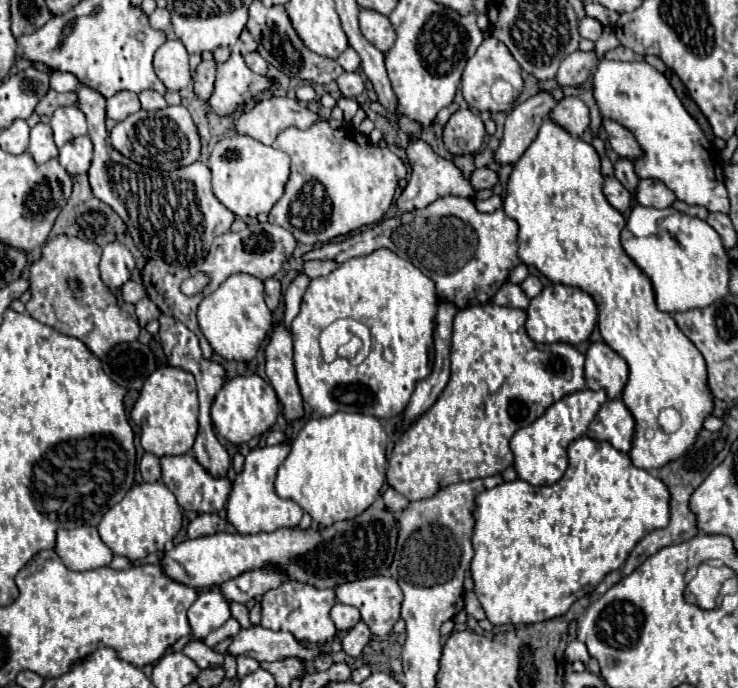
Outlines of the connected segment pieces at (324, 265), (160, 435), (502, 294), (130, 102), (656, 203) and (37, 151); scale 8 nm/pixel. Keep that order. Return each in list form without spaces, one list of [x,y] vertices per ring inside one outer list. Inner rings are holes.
[[[312,260],[312,262],[306,262],[302,272],[312,280],[312,278],[318,278],[318,276],[326,276],[330,274],[338,264],[336,262],[330,262],[330,260]]]
[[[164,366],[152,372],[140,390],[132,420],[142,428],[140,442],[146,452],[158,458],[190,452],[198,434],[198,394],[194,376],[174,366]]]
[[[506,282],[494,294],[492,302],[498,304],[498,306],[512,306],[512,308],[522,308],[522,310],[526,310],[528,304],[530,304],[530,300],[524,296],[524,292],[520,290],[520,286],[518,284],[510,284],[510,282]]]
[[[118,92],[116,96],[106,100],[106,116],[120,122],[126,120],[130,114],[140,110],[140,102],[138,102],[138,94],[134,92]]]
[[[640,180],[636,190],[636,200],[638,204],[650,206],[650,208],[670,208],[676,196],[658,180]]]
[[[38,122],[34,128],[30,128],[30,148],[28,152],[34,156],[36,164],[44,164],[50,158],[58,156],[58,148],[52,138],[52,128],[48,124]]]

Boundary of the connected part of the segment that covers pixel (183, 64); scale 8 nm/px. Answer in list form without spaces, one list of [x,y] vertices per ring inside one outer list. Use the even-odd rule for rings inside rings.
[[[166,40],[156,50],[154,70],[168,90],[182,90],[192,82],[188,60],[190,56],[180,40]]]

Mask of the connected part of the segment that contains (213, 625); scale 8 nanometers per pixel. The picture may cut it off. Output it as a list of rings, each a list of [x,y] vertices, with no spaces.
[[[216,590],[200,592],[198,600],[188,610],[188,622],[198,640],[204,640],[212,630],[220,628],[230,618],[230,604]]]

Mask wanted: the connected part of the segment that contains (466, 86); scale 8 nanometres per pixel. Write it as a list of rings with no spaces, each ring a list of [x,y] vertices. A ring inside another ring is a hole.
[[[488,36],[476,50],[476,54],[466,62],[466,68],[462,72],[462,80],[460,80],[460,88],[462,88],[462,94],[464,94],[464,100],[476,108],[478,112],[504,112],[504,110],[510,110],[510,104],[498,104],[492,100],[490,96],[490,88],[496,80],[506,80],[512,88],[514,88],[514,100],[518,98],[518,94],[522,92],[522,68],[518,66],[518,62],[512,58],[510,50],[500,42],[496,40],[494,36]]]

